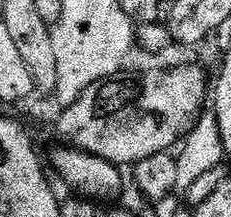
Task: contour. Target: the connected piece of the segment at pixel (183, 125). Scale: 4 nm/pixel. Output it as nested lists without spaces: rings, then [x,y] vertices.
[[[196,65],[171,69],[138,79],[117,77],[112,81],[101,83],[98,87],[88,88],[73,107],[64,108],[60,112],[62,115],[57,127],[65,134],[64,142],[95,157],[103,157],[108,163],[118,165],[126,165],[125,163],[134,165],[145,158],[154,157],[155,154],[172,152],[193,130],[206,106],[207,87],[205,91],[205,75],[200,69],[201,67]]]

